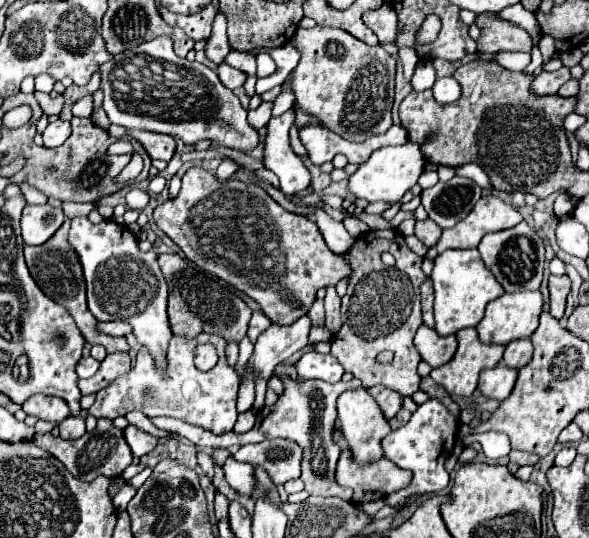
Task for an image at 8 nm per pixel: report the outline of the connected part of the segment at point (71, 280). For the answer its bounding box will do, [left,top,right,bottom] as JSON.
[24,219,128,353]

